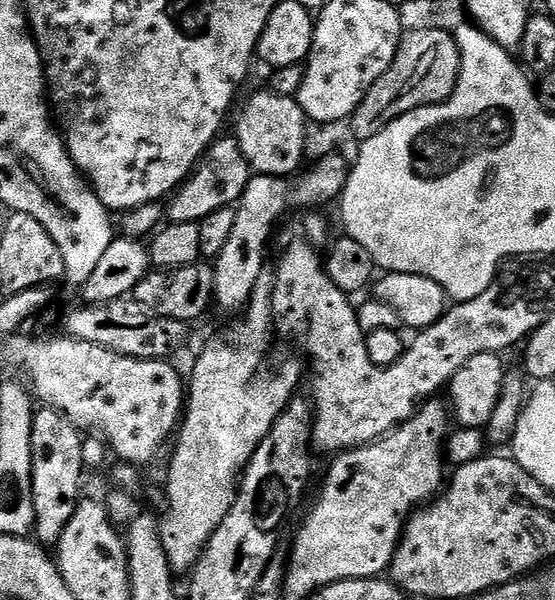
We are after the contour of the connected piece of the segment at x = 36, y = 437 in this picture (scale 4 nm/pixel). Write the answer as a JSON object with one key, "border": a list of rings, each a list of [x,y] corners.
{"border":[[[38,407],[31,426],[31,494],[35,502],[35,539],[42,546],[56,545],[67,522],[83,499],[81,475],[87,472],[83,458],[83,432],[54,408]]]}

